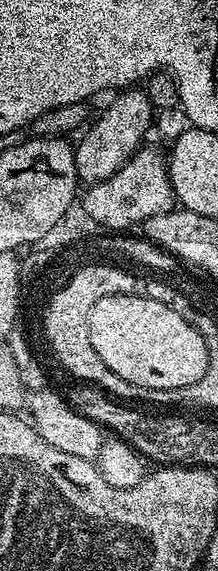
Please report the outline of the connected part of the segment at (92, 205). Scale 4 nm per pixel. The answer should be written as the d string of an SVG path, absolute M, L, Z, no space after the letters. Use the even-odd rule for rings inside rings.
M141 146L133 153L130 161L118 169L118 173L106 177L106 181L91 184L85 190L88 192L84 195L84 211L100 226L98 228L124 233L129 230L127 227L139 228L150 217L173 210L174 196L165 152L148 146Z

